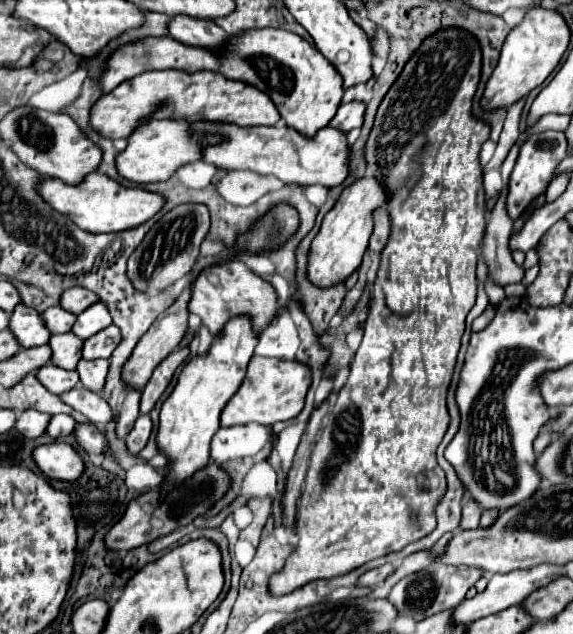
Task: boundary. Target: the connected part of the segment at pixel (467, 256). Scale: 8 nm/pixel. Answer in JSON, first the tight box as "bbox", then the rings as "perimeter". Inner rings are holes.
{"bbox":[269,28,489,596],"perimeter":[[[457,28],[441,30],[437,36],[431,36],[429,40],[425,40],[421,44],[417,54],[405,64],[399,80],[387,92],[387,96],[383,98],[383,102],[377,110],[375,124],[373,124],[371,136],[369,136],[367,146],[365,146],[367,174],[377,176],[389,190],[387,210],[389,210],[389,216],[393,222],[393,232],[391,232],[391,238],[389,238],[385,250],[381,252],[381,268],[379,268],[379,274],[375,280],[375,306],[371,308],[369,318],[363,326],[363,340],[361,340],[361,346],[359,346],[359,350],[351,362],[349,380],[341,388],[341,392],[337,394],[335,406],[331,408],[331,414],[329,414],[329,422],[323,428],[321,438],[317,440],[313,454],[311,454],[309,470],[305,476],[305,488],[303,488],[301,498],[297,502],[295,536],[299,540],[295,544],[295,552],[291,552],[291,556],[287,558],[285,566],[279,572],[271,574],[271,578],[269,578],[269,594],[271,596],[289,594],[289,592],[313,582],[313,580],[343,576],[345,572],[351,572],[353,568],[359,568],[369,560],[381,558],[389,552],[399,552],[409,542],[427,536],[435,528],[435,506],[439,504],[441,496],[445,496],[445,488],[447,488],[445,474],[437,466],[437,460],[435,460],[435,450],[441,444],[441,440],[447,432],[447,426],[449,426],[449,414],[447,414],[445,398],[447,398],[447,388],[449,388],[449,382],[453,376],[457,352],[461,346],[461,336],[465,330],[465,318],[475,304],[477,246],[479,246],[483,232],[485,232],[485,192],[483,192],[483,172],[479,166],[479,150],[481,150],[481,144],[489,138],[489,126],[475,120],[471,114],[471,100],[473,100],[473,94],[477,90],[479,76],[481,76],[481,50],[479,50],[477,40],[473,40],[473,36],[469,32],[463,32]]]}

